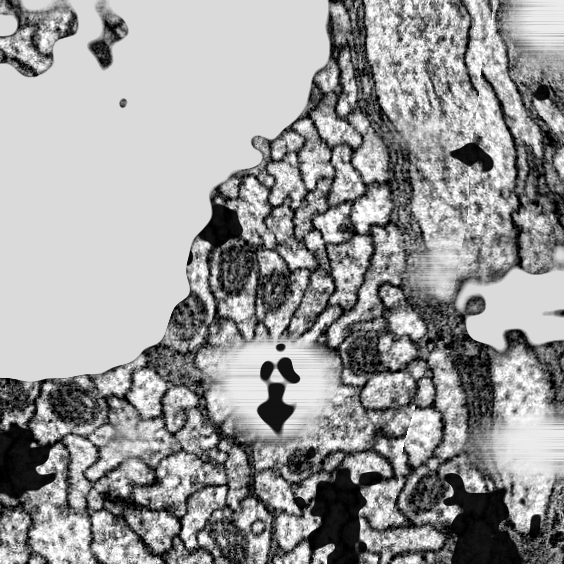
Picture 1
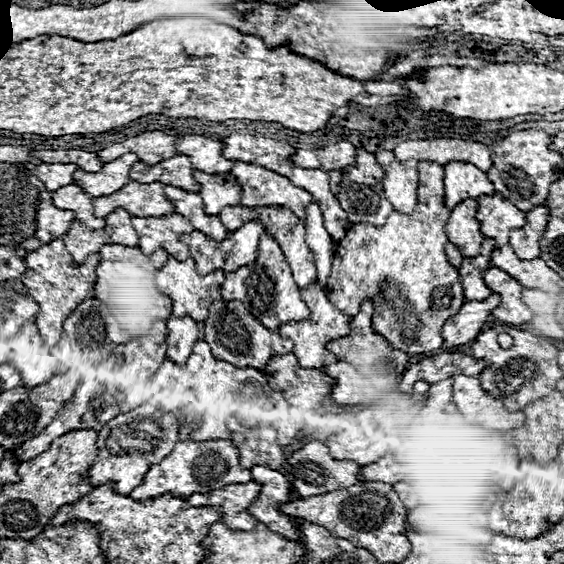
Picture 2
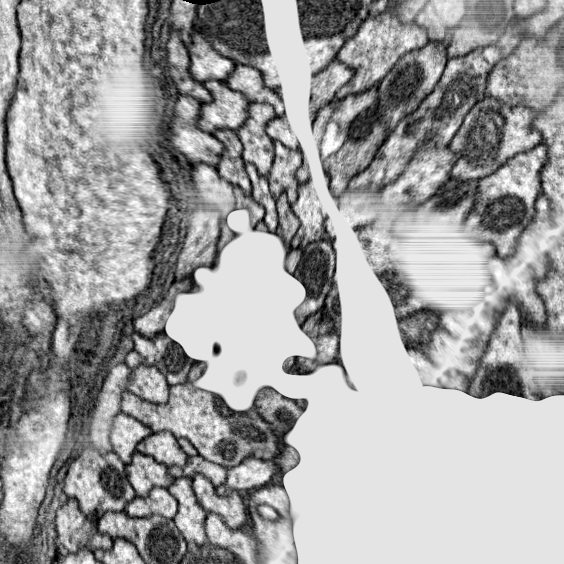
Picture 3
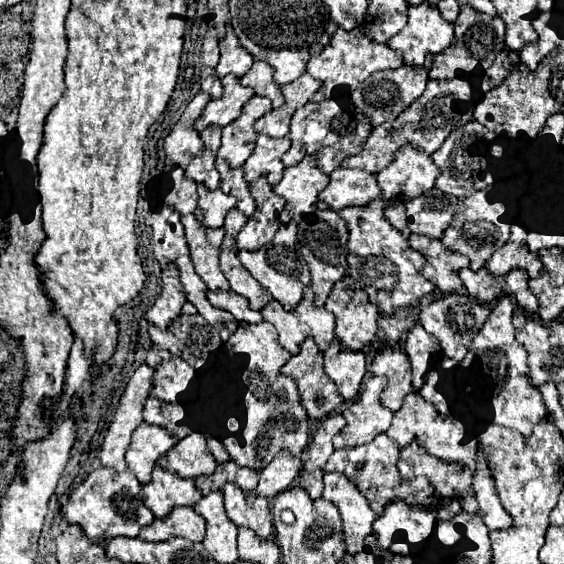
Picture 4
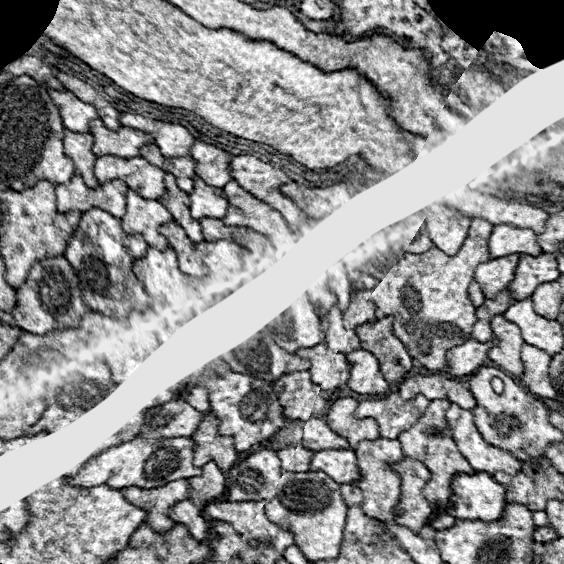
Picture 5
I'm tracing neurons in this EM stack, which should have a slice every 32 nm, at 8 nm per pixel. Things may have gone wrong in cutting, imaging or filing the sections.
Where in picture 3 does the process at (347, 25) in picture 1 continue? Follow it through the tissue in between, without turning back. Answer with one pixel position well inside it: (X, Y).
(182, 9)

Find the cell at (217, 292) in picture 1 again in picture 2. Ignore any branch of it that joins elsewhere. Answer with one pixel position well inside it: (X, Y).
(231, 332)

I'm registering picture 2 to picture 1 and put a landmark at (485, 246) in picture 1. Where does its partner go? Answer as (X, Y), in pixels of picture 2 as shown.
(294, 86)

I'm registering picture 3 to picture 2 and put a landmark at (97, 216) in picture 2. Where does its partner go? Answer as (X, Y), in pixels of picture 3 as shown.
(271, 109)

